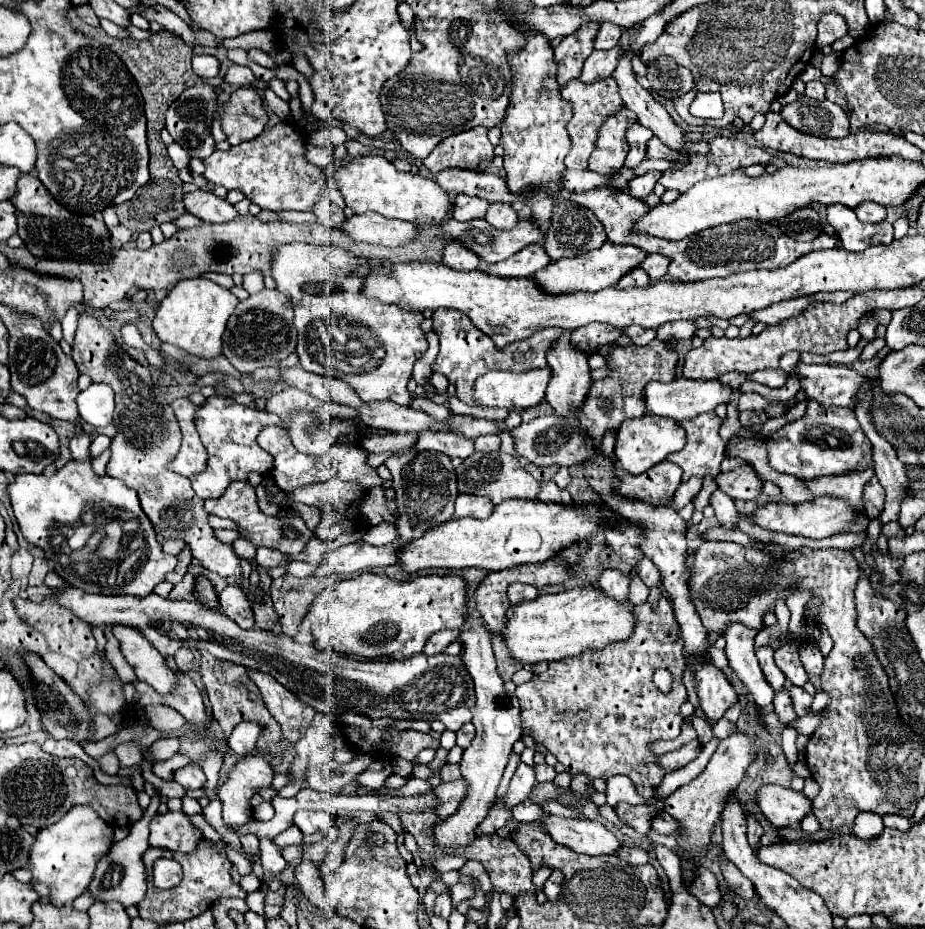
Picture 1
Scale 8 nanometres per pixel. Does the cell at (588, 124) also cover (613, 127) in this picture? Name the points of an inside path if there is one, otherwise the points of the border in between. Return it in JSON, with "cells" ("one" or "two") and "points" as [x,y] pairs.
{"cells":"two","points":[[588,169],[590,156],[595,150],[599,136],[599,127],[602,127],[603,123],[611,115],[618,114],[625,107]]}

